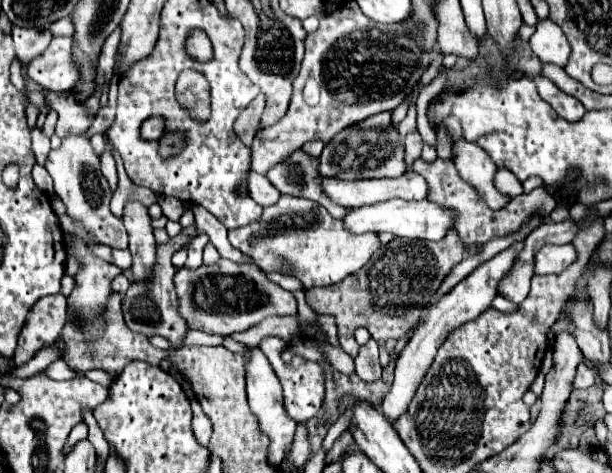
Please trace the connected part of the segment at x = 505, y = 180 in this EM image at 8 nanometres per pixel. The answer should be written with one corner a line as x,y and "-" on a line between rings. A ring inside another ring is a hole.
498,167
496,175
494,175
494,187
508,195
508,197
516,197
522,195
522,183
516,179
516,175
512,175
512,171
508,171
506,167

